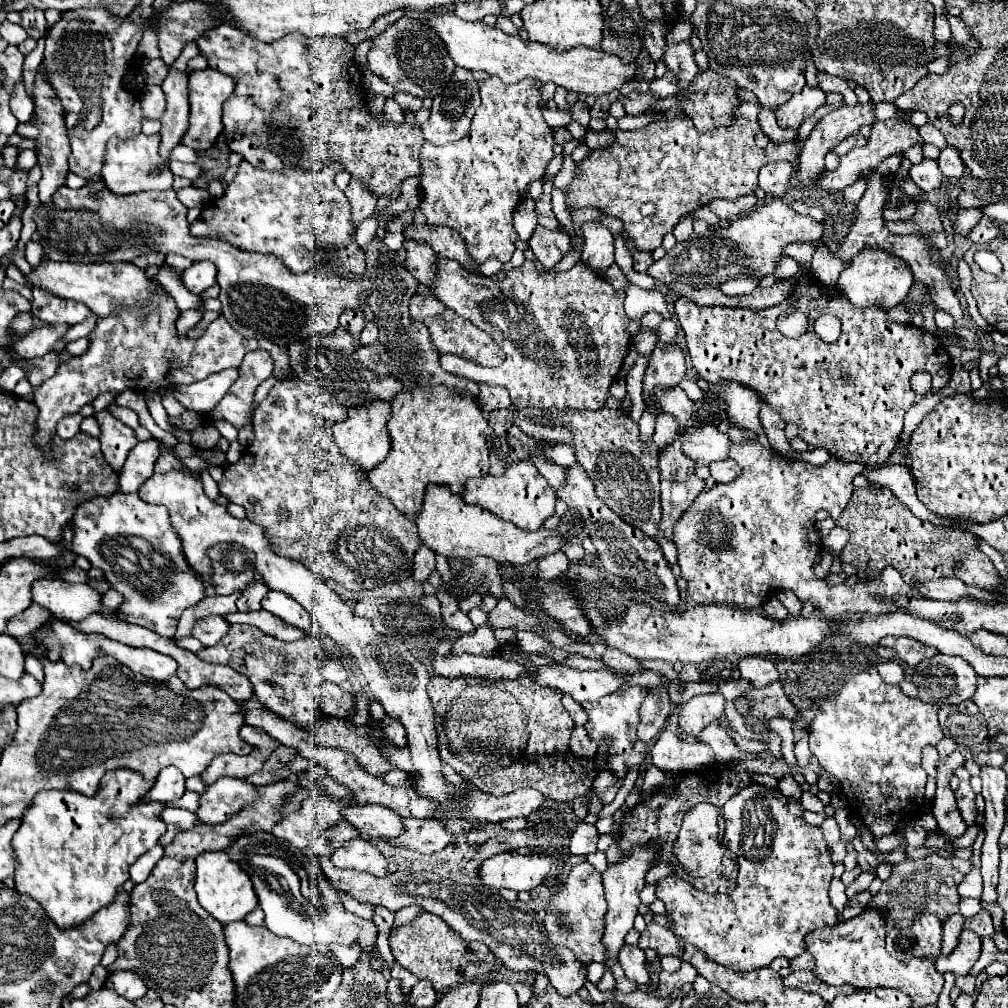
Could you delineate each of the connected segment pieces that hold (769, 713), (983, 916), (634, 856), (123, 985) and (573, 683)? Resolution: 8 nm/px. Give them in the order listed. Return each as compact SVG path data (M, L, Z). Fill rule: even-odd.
M779 681L757 689L757 697L753 697L753 691L749 693L749 697L753 699L753 709L751 715L745 719L747 727L753 725L753 719L769 719L769 717L787 717L787 719L795 719L795 705L793 701L785 695L783 685Z
M981 909L975 917L969 917L963 925L963 929L971 929L975 931L979 937L993 937L995 929L993 929L993 923L991 923L991 915L989 911Z
M635 847L629 857L625 857L621 863L611 865L603 873L603 885L605 885L605 895L609 903L609 911L605 915L605 931L603 931L603 945L605 945L605 967L611 969L617 963L619 949L625 945L625 935L633 929L633 919L639 913L637 907L641 903L639 893L645 887L645 875L651 867L651 861L655 857L655 847Z
M119 971L119 973L113 973L109 977L109 983L111 987L123 995L125 999L129 1001L137 1001L141 997L145 997L147 993L147 985L133 973L133 971Z
M565 665L537 667L535 681L541 687L553 687L563 695L571 695L577 703L599 701L601 695L613 693L623 685L625 675L611 671L579 671Z

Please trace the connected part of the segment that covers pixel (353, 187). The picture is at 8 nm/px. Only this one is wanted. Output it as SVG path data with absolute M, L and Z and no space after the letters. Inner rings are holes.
M353 179L349 183L349 187L345 189L345 195L349 197L351 201L351 207L353 207L353 225L357 227L363 219L371 217L373 211L375 211L375 205L377 205L377 195L371 193L367 187L363 187L361 179Z

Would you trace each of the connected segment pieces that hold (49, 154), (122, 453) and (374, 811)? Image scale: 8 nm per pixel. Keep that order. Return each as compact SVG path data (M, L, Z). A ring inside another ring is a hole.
M39 67L37 77L35 77L35 111L37 111L37 121L19 125L17 133L23 135L25 139L37 141L37 159L43 171L43 177L39 181L39 199L41 203L49 203L53 195L67 183L71 147L67 141L67 129L63 129L63 107L59 105L59 99L55 97L55 91L51 89L51 85L45 81L43 67Z
M109 409L99 411L95 417L101 427L101 451L111 469L119 471L123 467L123 461L127 459L127 453L139 443L139 439L135 437L135 431L123 425Z
M351 805L343 809L343 817L355 825L361 835L375 839L399 837L405 833L403 817L399 817L393 809L385 805Z

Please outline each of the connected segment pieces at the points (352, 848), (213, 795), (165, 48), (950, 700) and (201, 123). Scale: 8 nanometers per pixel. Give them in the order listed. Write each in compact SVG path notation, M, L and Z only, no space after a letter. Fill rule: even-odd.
M361 837L347 841L347 845L341 845L331 855L331 863L339 869L365 871L375 877L383 877L387 873L385 857L367 839Z
M221 777L201 795L197 817L201 823L223 823L259 799L259 787L247 779Z
M185 1L169 5L169 9L161 15L155 11L159 19L157 37L161 59L167 65L171 65L171 61L179 57L187 41L195 41L203 35L203 31L219 25L219 19L211 13L211 7L211 3Z
M939 653L921 661L911 681L917 685L921 701L941 707L971 699L977 685L977 673L961 657Z
M211 67L197 69L189 73L189 103L191 103L191 129L187 131L187 137L183 137L183 145L205 151L211 149L217 141L217 137L223 133L221 123L221 107L235 89L235 81L229 75L223 75Z

